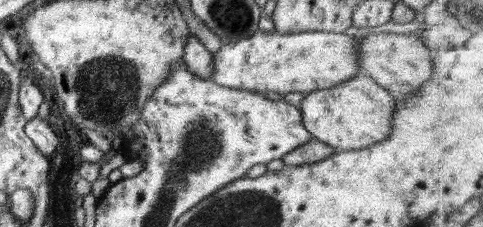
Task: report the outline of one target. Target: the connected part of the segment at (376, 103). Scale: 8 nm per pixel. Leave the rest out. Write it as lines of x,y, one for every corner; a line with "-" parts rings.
361,73
332,88
307,93
299,109
303,125
314,139
339,151
358,151
390,134
395,98
370,75

